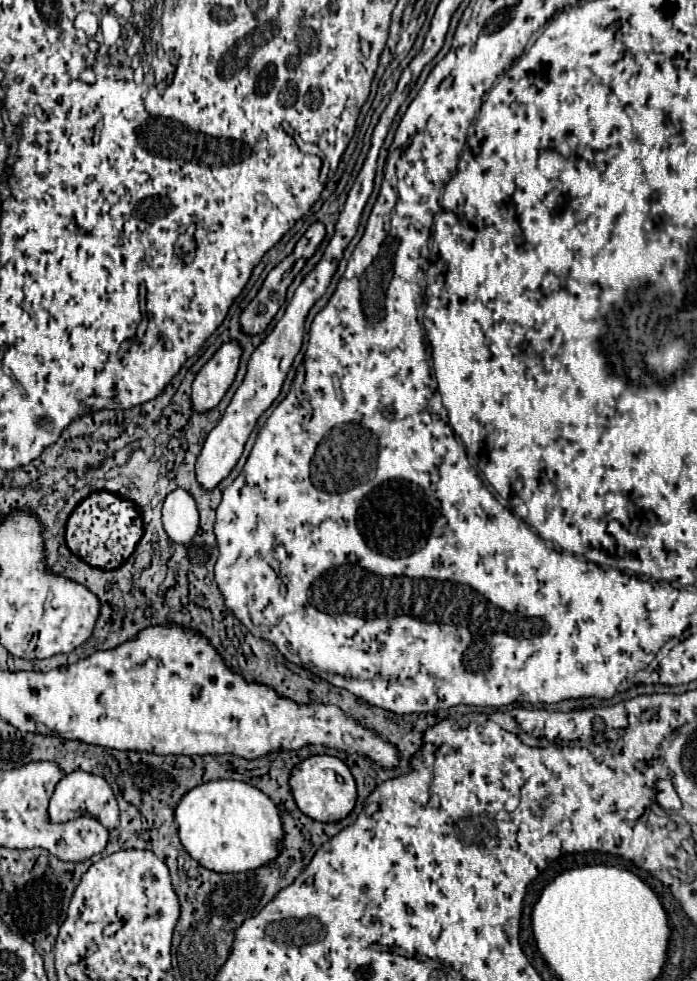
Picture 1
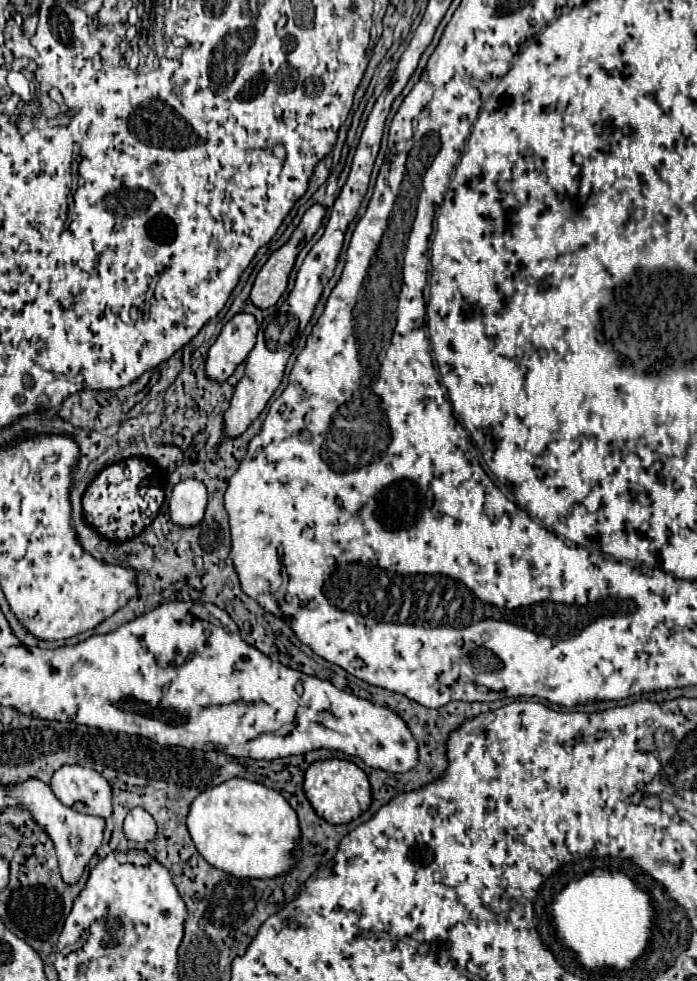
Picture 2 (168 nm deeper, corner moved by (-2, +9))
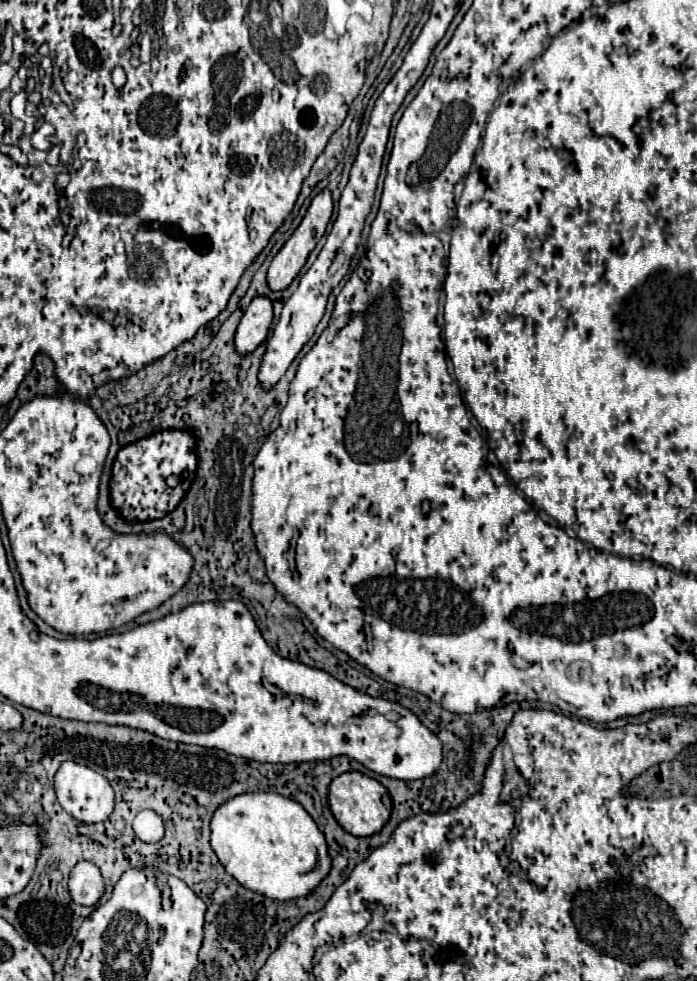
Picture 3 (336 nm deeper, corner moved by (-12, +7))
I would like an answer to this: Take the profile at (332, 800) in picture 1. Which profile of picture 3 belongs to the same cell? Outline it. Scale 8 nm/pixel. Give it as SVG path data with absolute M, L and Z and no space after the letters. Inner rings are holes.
M346 771L332 779L328 791L328 805L334 819L356 837L370 837L372 833L380 831L390 817L390 799L386 787L360 771Z

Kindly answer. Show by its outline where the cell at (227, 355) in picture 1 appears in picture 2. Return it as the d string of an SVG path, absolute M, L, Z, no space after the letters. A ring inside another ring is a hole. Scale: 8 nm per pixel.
M250 313L234 315L220 331L216 343L208 351L206 375L214 381L226 381L232 371L248 357L256 343L258 323Z

